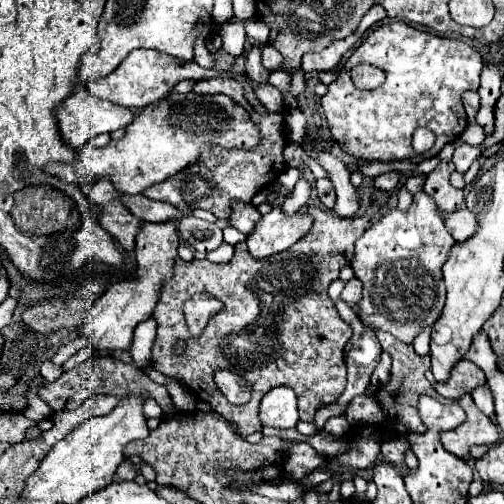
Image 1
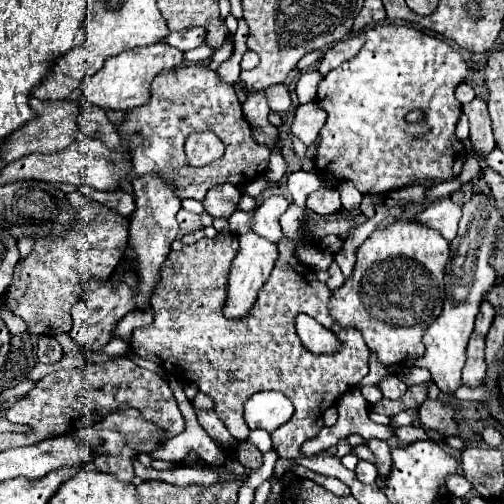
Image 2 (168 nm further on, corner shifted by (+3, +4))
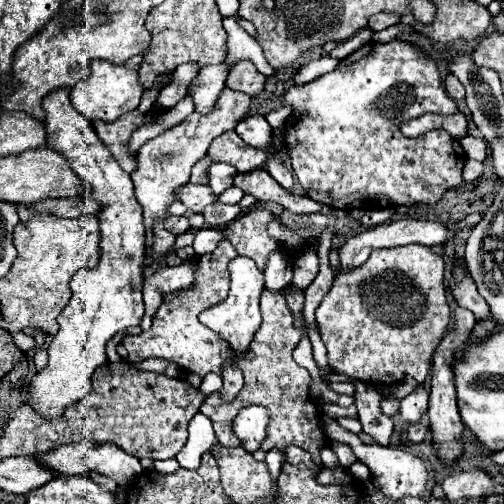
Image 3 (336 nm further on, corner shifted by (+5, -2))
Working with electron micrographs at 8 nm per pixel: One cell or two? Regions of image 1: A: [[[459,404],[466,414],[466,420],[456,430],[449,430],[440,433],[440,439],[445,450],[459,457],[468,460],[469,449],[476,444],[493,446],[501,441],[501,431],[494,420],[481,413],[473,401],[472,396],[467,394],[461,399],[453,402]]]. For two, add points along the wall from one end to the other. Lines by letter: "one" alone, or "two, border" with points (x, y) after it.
A: one

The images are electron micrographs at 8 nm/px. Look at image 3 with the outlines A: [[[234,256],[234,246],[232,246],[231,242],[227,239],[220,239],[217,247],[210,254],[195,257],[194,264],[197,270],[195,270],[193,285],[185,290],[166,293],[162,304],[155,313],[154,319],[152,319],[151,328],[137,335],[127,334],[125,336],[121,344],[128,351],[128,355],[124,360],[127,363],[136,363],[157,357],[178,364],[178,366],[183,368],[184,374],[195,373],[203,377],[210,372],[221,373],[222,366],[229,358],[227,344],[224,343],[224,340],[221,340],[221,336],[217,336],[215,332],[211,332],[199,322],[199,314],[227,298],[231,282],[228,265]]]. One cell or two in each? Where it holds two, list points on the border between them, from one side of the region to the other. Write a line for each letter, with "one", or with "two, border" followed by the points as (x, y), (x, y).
A: one

